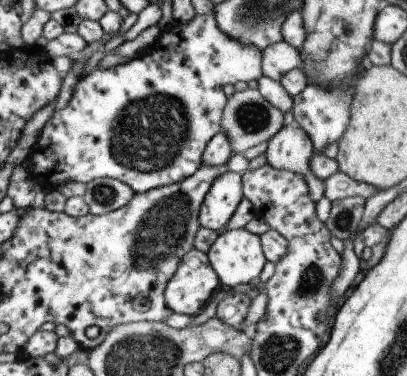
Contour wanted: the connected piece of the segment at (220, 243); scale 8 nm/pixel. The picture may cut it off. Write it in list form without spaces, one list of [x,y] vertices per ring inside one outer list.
[[[247,228],[220,234],[208,255],[222,280],[221,287],[227,289],[256,282],[269,262],[262,247],[262,237]]]

